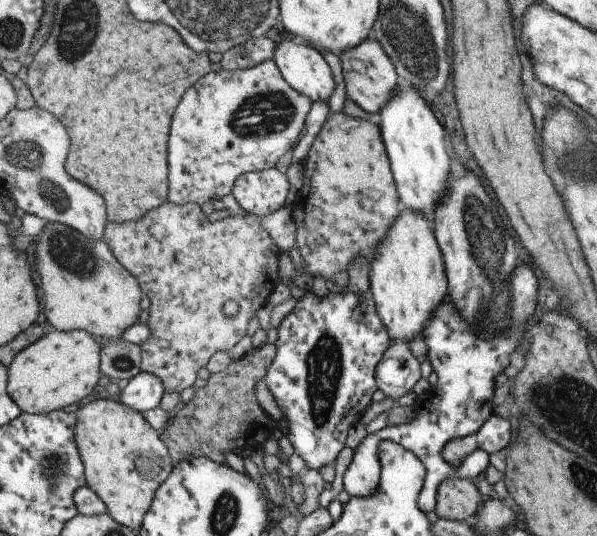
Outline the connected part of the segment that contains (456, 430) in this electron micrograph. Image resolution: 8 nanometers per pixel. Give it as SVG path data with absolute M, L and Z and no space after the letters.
M527 263L516 265L510 271L505 285L510 324L504 332L491 334L491 337L479 337L474 326L468 326L452 304L452 299L447 296L447 291L443 299L438 301L421 337L426 345L426 359L437 376L437 383L416 397L411 405L415 418L410 423L385 426L373 434L367 434L354 448L353 457L342 476L343 490L349 497L366 496L376 490L380 472L378 446L387 441L414 453L423 464L426 477L416 497L416 506L423 513L434 511L436 491L441 481L449 477L470 480L486 470L488 453L483 450L474 450L458 467L451 467L441 458L441 449L452 439L475 433L490 416L494 377L509 365L509 355L518 348L527 320L537 312L537 277Z

